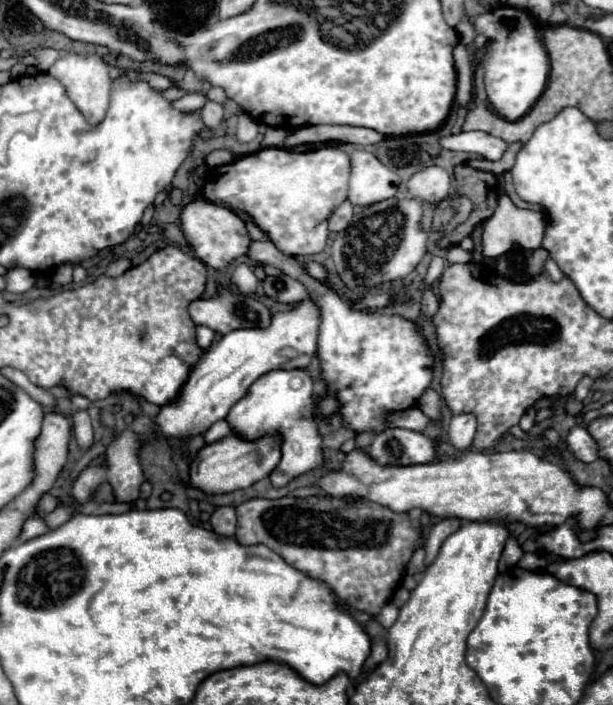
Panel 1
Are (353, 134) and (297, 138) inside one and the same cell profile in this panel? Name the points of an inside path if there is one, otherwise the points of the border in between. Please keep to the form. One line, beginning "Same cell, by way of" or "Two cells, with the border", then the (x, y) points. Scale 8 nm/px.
Same cell, by way of (325, 133)

